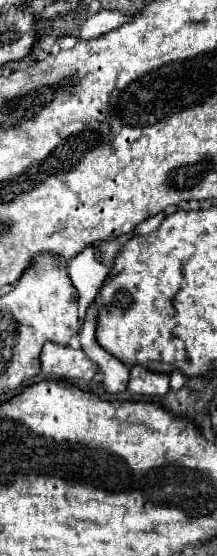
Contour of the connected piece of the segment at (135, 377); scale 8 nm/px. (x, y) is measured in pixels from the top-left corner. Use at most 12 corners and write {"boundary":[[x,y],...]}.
{"boundary":[[144,367],[130,369],[128,393],[164,397],[170,377]]}

